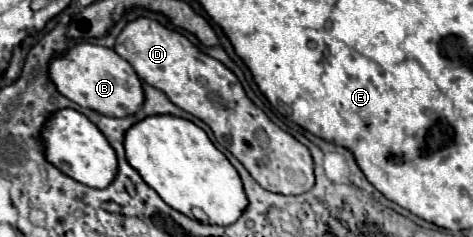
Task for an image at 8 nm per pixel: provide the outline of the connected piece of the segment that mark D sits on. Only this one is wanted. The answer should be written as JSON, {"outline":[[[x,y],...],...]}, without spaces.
{"outline":[[[138,18],[136,22],[126,24],[116,38],[114,50],[132,64],[136,74],[148,86],[162,90],[178,108],[206,122],[216,140],[244,164],[262,188],[284,196],[296,196],[314,186],[314,162],[310,150],[258,110],[246,98],[238,78],[222,62],[202,54],[186,36],[164,28],[156,20]]]}

